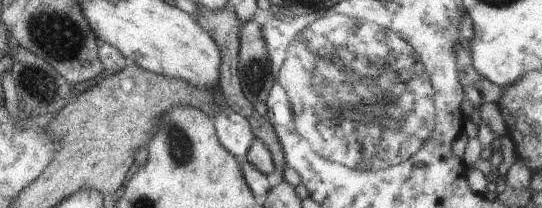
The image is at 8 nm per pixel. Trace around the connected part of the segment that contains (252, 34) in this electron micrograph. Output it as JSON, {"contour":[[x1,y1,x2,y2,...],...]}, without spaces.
{"contour":[[253,18,240,27,237,54,237,76,243,96,253,104,267,102,274,78,261,26]]}

